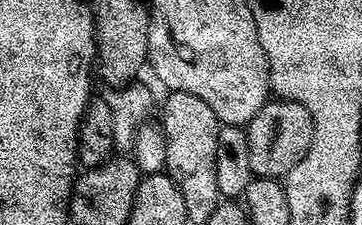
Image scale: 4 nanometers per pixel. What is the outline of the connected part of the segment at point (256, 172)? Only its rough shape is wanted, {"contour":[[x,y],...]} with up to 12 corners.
{"contour":[[272,98],[246,124],[249,169],[282,180],[309,153],[313,117]]}

